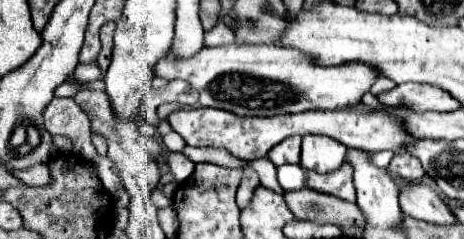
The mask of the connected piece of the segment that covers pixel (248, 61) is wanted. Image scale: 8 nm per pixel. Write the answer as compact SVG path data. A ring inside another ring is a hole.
M229 44L217 48L201 48L191 58L163 56L155 66L155 76L173 80L181 78L189 82L199 92L199 106L221 108L233 112L237 116L277 116L305 110L335 110L347 108L361 100L361 96L371 88L377 78L373 68L365 68L363 64L343 64L343 68L319 68L317 64L307 64L299 52L291 52L291 48L275 48L275 46L245 46L245 44Z

